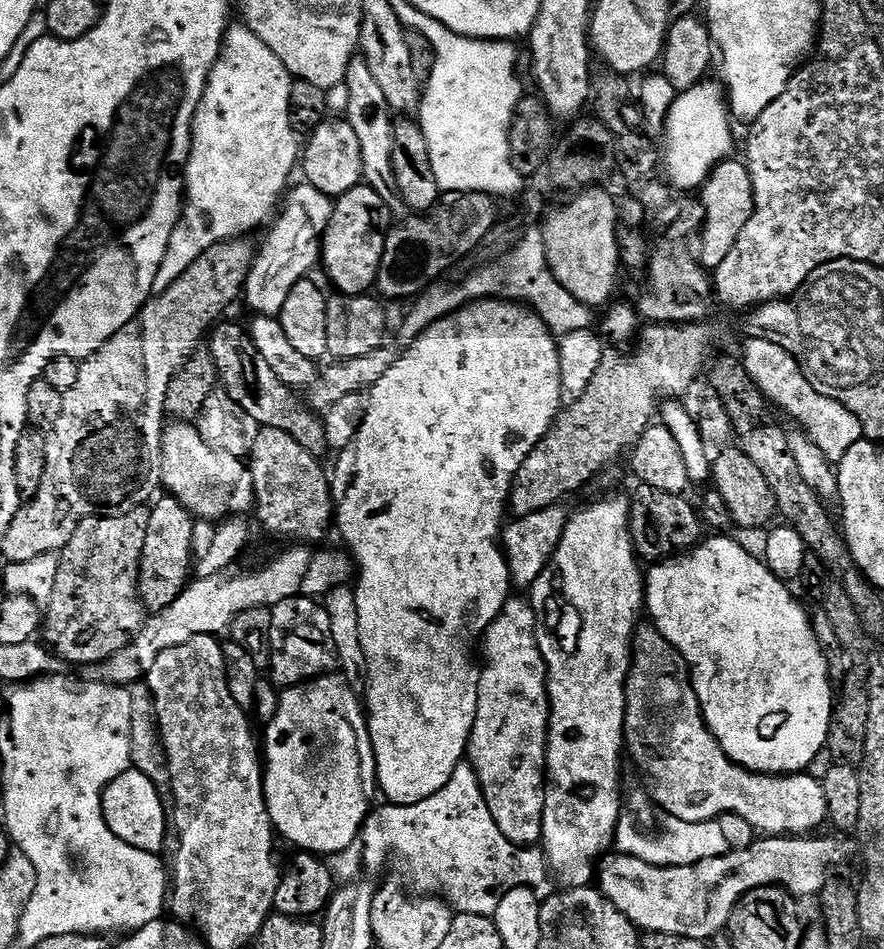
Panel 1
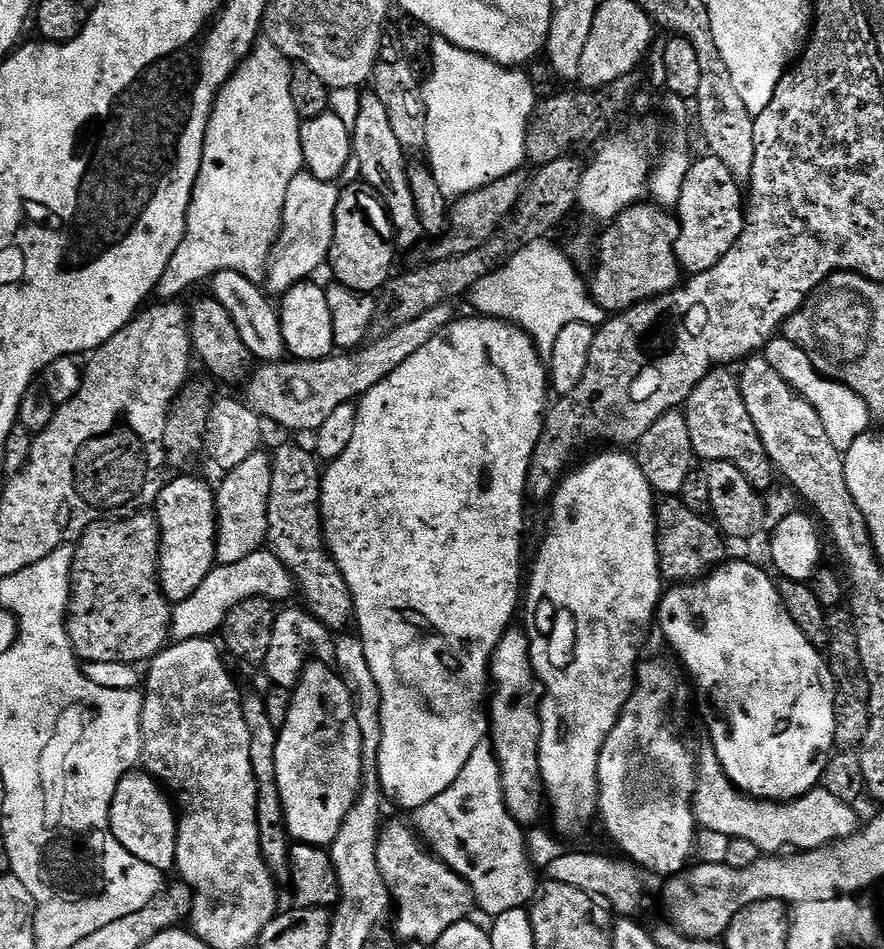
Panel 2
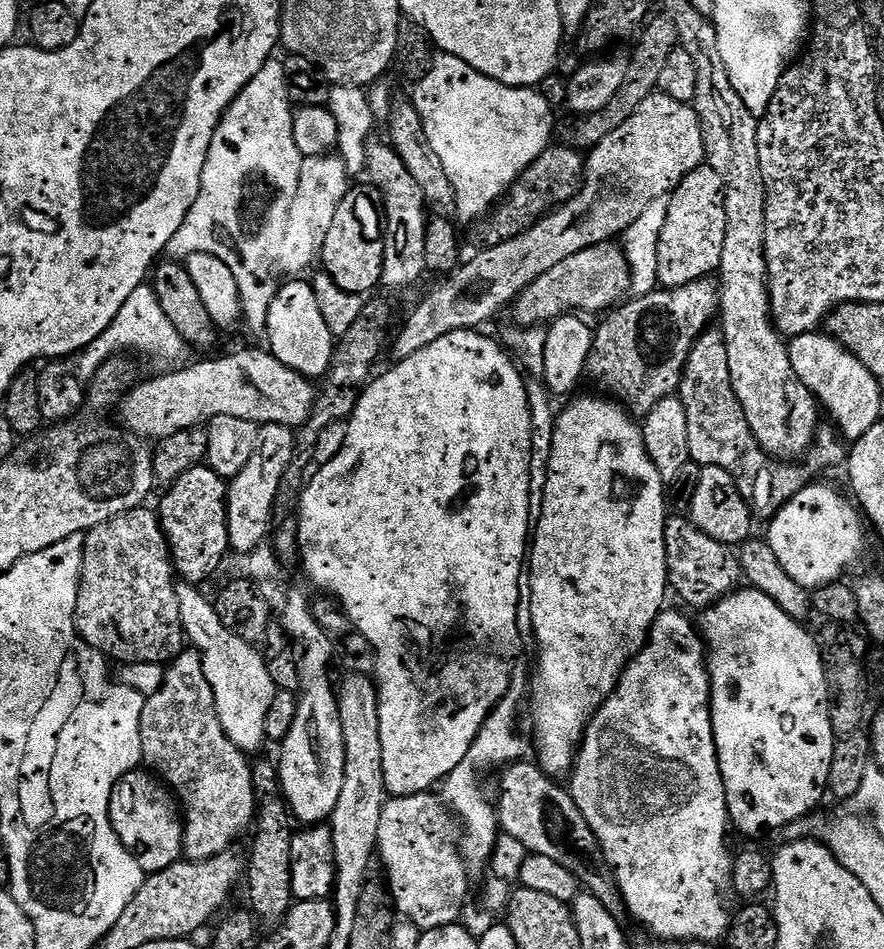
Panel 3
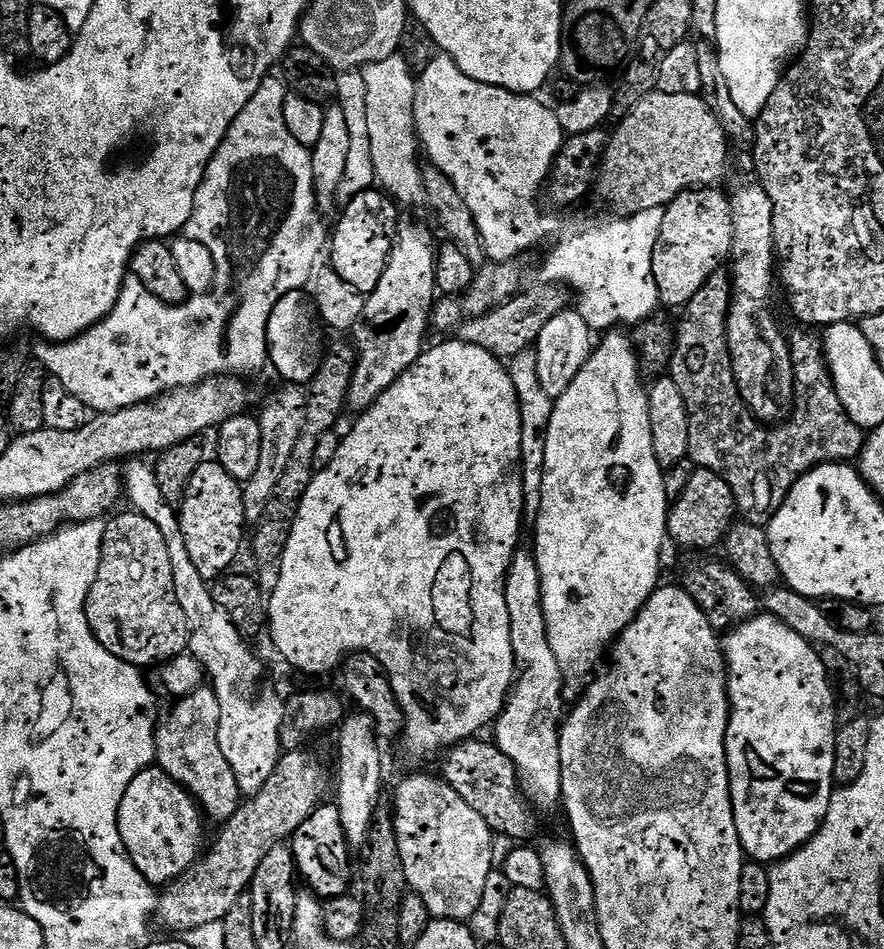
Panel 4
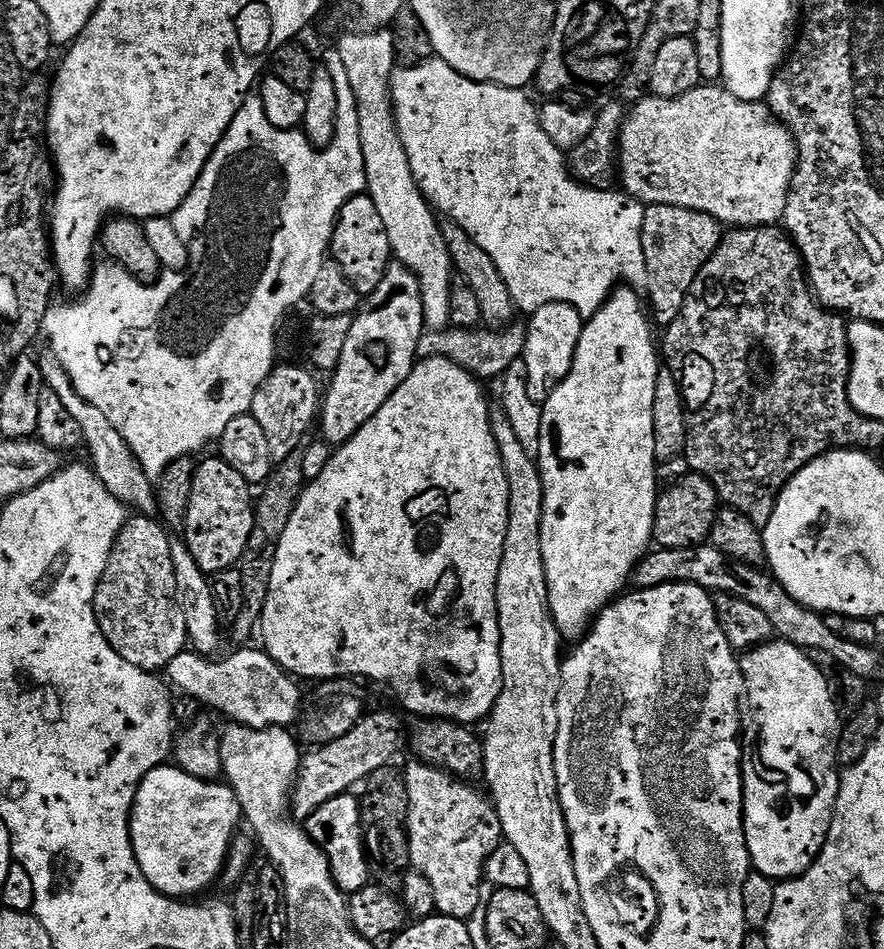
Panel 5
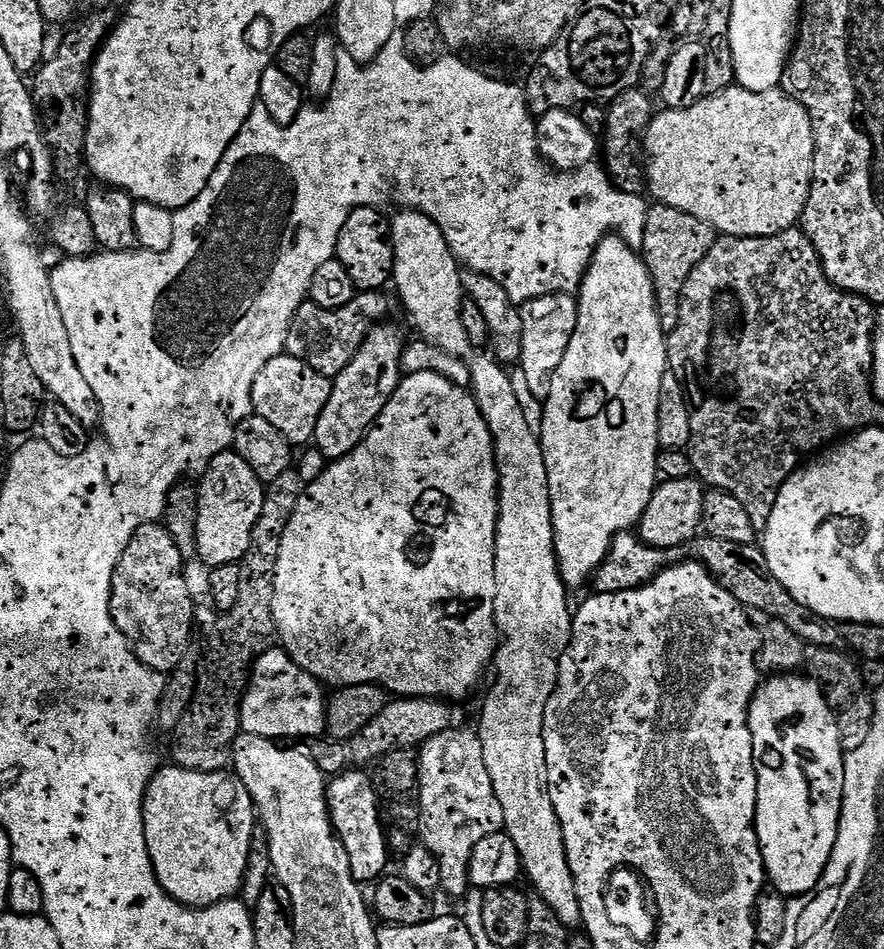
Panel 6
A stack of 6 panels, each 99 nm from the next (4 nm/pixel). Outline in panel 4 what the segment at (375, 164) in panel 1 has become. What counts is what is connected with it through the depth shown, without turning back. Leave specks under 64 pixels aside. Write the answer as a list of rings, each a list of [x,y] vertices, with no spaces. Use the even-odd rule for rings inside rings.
[[[399,225],[382,282],[365,299],[364,314],[354,329],[356,369],[346,401],[353,413],[365,412],[425,351],[424,335],[430,332],[430,317],[438,299],[436,254],[431,238],[422,229]]]

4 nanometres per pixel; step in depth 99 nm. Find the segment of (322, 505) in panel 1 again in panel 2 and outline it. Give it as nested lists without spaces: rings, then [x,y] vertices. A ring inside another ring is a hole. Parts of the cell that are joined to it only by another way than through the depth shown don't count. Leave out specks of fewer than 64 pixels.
[[[284,444],[273,451],[271,496],[268,499],[267,510],[267,538],[265,540],[267,551],[270,551],[282,562],[296,581],[310,604],[308,610],[316,620],[321,621],[331,631],[338,632],[341,626],[353,621],[355,608],[353,606],[352,592],[345,581],[340,568],[333,562],[327,553],[323,536],[323,520],[320,516],[320,482],[322,472],[315,455],[308,449],[292,444]]]

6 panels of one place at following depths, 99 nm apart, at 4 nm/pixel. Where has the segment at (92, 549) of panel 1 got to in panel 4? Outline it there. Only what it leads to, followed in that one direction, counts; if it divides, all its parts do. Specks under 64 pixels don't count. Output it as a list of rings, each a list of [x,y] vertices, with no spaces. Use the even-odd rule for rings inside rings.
[[[135,510],[127,511],[122,513],[121,516],[113,515],[111,517],[113,520],[109,519],[104,525],[104,541],[100,551],[98,574],[96,575],[94,586],[88,592],[88,621],[92,627],[92,633],[98,638],[98,642],[102,642],[102,646],[106,646],[106,650],[110,650],[110,654],[122,658],[128,664],[155,666],[162,664],[166,660],[174,659],[176,656],[185,655],[190,635],[188,619],[186,614],[182,614],[182,606],[174,594],[174,570],[170,570],[170,554],[166,551],[166,538],[162,538],[162,533],[158,530],[158,526],[154,526],[154,522],[150,522],[150,518],[146,518]]]

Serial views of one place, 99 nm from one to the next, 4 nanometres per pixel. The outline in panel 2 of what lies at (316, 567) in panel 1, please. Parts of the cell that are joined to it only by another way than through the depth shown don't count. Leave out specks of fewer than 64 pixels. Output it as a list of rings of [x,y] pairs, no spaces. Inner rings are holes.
[[[267,550],[250,554],[246,558],[242,558],[242,562],[221,564],[213,567],[212,572],[202,582],[202,586],[198,586],[198,590],[194,590],[194,594],[190,594],[190,598],[186,598],[172,608],[172,623],[170,625],[171,639],[179,642],[182,640],[211,637],[213,635],[211,632],[219,633],[223,629],[226,614],[231,608],[238,606],[238,602],[242,602],[246,598],[254,598],[255,596],[261,596],[267,600],[279,602],[279,600],[286,599],[292,590],[294,592],[293,576],[288,572],[286,566]]]

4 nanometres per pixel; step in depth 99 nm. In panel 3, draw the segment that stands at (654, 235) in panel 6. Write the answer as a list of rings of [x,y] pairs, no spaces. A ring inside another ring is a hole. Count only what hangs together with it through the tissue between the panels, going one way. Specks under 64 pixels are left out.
[[[701,166],[682,178],[679,190],[671,193],[669,217],[662,226],[662,234],[658,242],[658,281],[664,288],[681,288],[695,280],[711,277],[720,267],[722,258],[722,242],[726,242],[728,219],[724,205],[724,187],[722,178],[710,167]],[[684,196],[692,209],[684,209]]]

